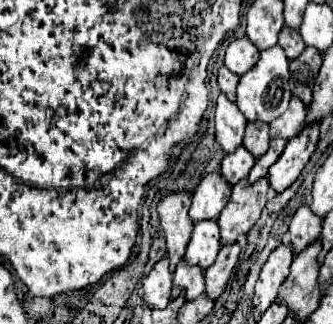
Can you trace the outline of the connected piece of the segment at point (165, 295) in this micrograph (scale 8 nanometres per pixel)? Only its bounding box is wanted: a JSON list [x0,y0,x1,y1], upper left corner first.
[143,256,173,308]

